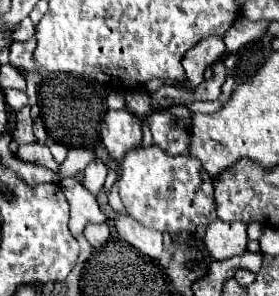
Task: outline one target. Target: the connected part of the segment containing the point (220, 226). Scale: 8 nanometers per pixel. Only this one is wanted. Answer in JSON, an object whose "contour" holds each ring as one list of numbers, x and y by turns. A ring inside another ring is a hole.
{"contour":[[215,220,205,232,205,250,213,260,227,260,247,250,247,226,241,222]]}

